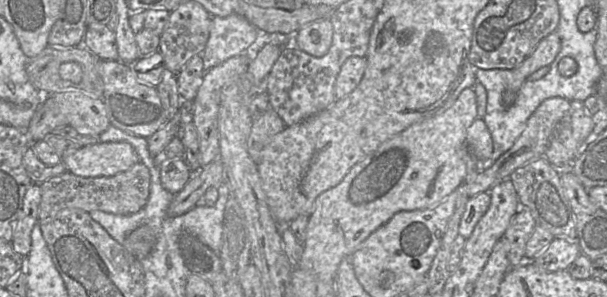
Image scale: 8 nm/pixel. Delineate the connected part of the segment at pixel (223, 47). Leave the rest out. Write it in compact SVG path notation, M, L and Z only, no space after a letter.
M243 16L213 17L207 44L200 54L205 71L241 54L248 54L250 60L260 33Z

